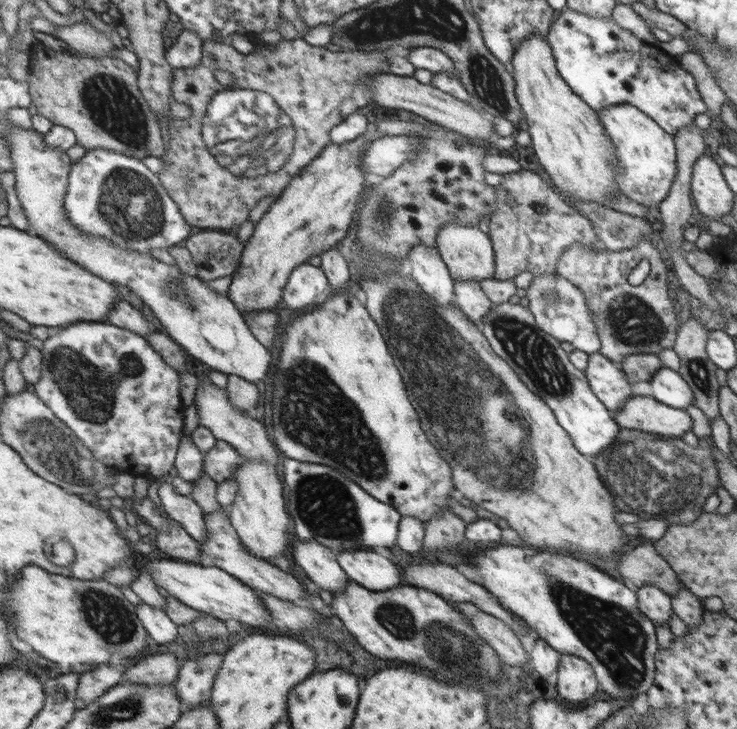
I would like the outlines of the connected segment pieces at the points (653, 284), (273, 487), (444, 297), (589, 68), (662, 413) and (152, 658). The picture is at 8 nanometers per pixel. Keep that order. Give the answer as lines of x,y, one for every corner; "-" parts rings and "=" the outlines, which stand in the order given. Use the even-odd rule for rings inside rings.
644,237
622,252
595,249
582,243
571,244
558,260
557,274
585,293
600,334
600,352
610,360
619,363
628,355
657,355
661,350
673,348
680,320
676,320
675,306
672,306
668,296
668,268
650,238
-
642,260
648,260
651,264
650,272
644,283
632,286
628,283
628,276
=
244,459
239,469
235,472
235,478
240,485
237,499
230,512
234,526
238,529
242,542
255,557
269,561
270,558
282,554
290,544
288,538
288,524
290,518
286,514
284,504
284,486
278,480
276,468
270,466
264,459
=
417,244
407,256
405,269
439,305
455,305
454,279
436,246
=
562,9
557,13
555,21
550,26
547,42
550,44
554,60
566,84
570,85
582,100
586,101
596,112
602,107
617,104
632,104
642,112
653,117
667,133
675,135
678,129
695,125
694,119
698,114
708,113
706,104
702,101
694,77
682,69
679,57
674,57
636,38
632,32
620,28
611,16
610,18
592,18
586,13
574,9
=
632,395
629,402
622,407
622,412
616,413
618,424
623,426
623,429
634,428
634,430
648,432
650,434
658,434
670,438
681,438
688,431
692,432
693,417
686,413
685,410
671,408
669,405
662,404
650,396
634,396
=
172,652
152,654
130,666
124,682
174,685
180,676
180,658

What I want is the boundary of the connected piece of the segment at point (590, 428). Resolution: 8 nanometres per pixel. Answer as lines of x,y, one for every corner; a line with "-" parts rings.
506,301
495,304
480,320
479,326
486,328
486,336
490,336
490,344
498,348
498,356
502,356
508,364
512,364
520,374
522,382
534,388
534,394
542,398
546,405
556,414
558,424
570,434
573,445
581,453
590,456
602,454
602,450
612,444
618,436
618,424
612,420
610,412
604,408
597,394
590,389
589,381
586,379
584,369
576,368
568,360
568,364
562,364
558,356
554,356
553,346
558,354
566,354
560,348
560,341
556,340
540,326
530,324
526,326
526,316
532,316
530,307
512,304

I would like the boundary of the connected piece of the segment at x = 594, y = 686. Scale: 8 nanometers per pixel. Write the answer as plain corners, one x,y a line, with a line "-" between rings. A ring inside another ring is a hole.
562,655
557,668
557,688
560,696
572,706
582,705
598,690
598,679
593,666
578,656

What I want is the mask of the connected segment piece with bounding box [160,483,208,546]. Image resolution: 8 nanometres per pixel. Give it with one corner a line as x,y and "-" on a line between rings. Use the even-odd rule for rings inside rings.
172,483
160,486
160,497
165,511
179,523
184,525
191,535
203,544
207,541
206,514
196,499
188,498
176,490

